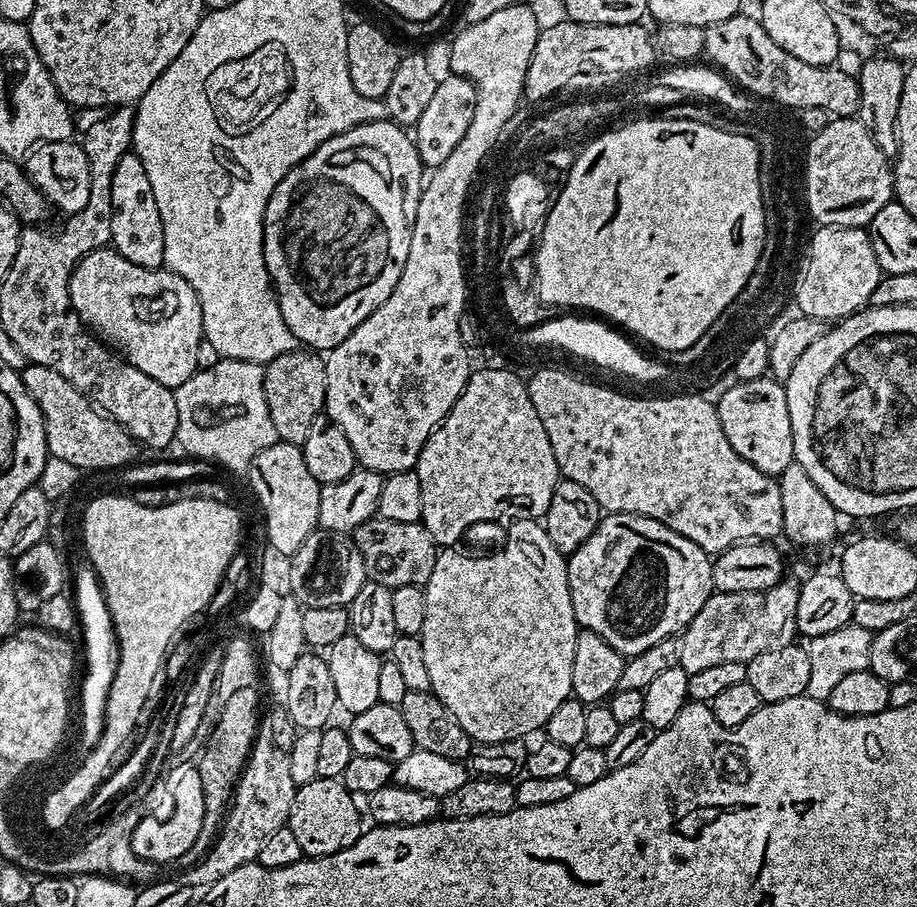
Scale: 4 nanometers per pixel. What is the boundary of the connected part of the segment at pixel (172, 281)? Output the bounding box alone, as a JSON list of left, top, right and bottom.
[108,268,203,390]

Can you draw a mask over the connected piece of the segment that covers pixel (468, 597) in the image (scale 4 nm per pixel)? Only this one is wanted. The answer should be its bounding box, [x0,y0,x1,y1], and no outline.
[418,530,578,746]

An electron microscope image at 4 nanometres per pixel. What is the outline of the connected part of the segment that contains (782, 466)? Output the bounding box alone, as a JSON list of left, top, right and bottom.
[722,378,794,484]

